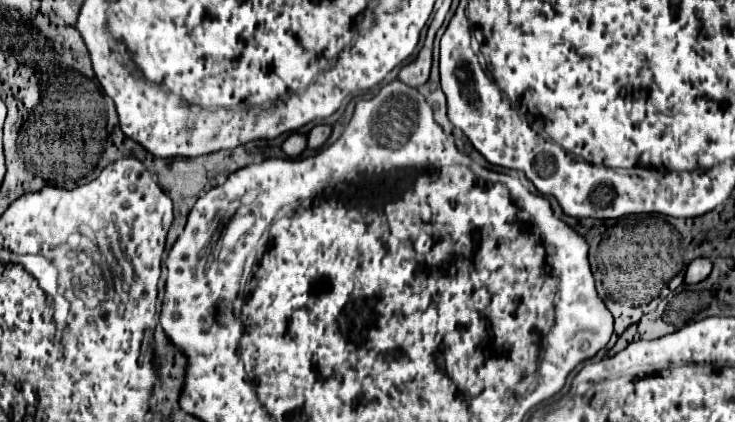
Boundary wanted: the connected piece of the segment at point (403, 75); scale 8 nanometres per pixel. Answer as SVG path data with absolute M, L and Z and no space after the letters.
M426 39L418 57L400 69L398 78L411 87L420 87L428 81L430 65L432 65L432 39Z

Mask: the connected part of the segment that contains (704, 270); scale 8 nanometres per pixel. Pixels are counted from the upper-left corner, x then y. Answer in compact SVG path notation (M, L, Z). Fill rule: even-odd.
M704 257L694 259L694 261L688 265L688 269L686 269L686 279L684 279L684 283L688 283L688 285L700 283L702 279L706 279L706 277L710 275L710 271L712 271L712 261L710 261L710 259L704 259Z

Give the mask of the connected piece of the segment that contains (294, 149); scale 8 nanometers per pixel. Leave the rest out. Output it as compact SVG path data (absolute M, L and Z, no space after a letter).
M292 133L292 135L282 143L282 149L284 149L286 155L290 155L290 157L298 157L306 147L308 147L308 143L306 143L306 135L304 135L304 133Z

